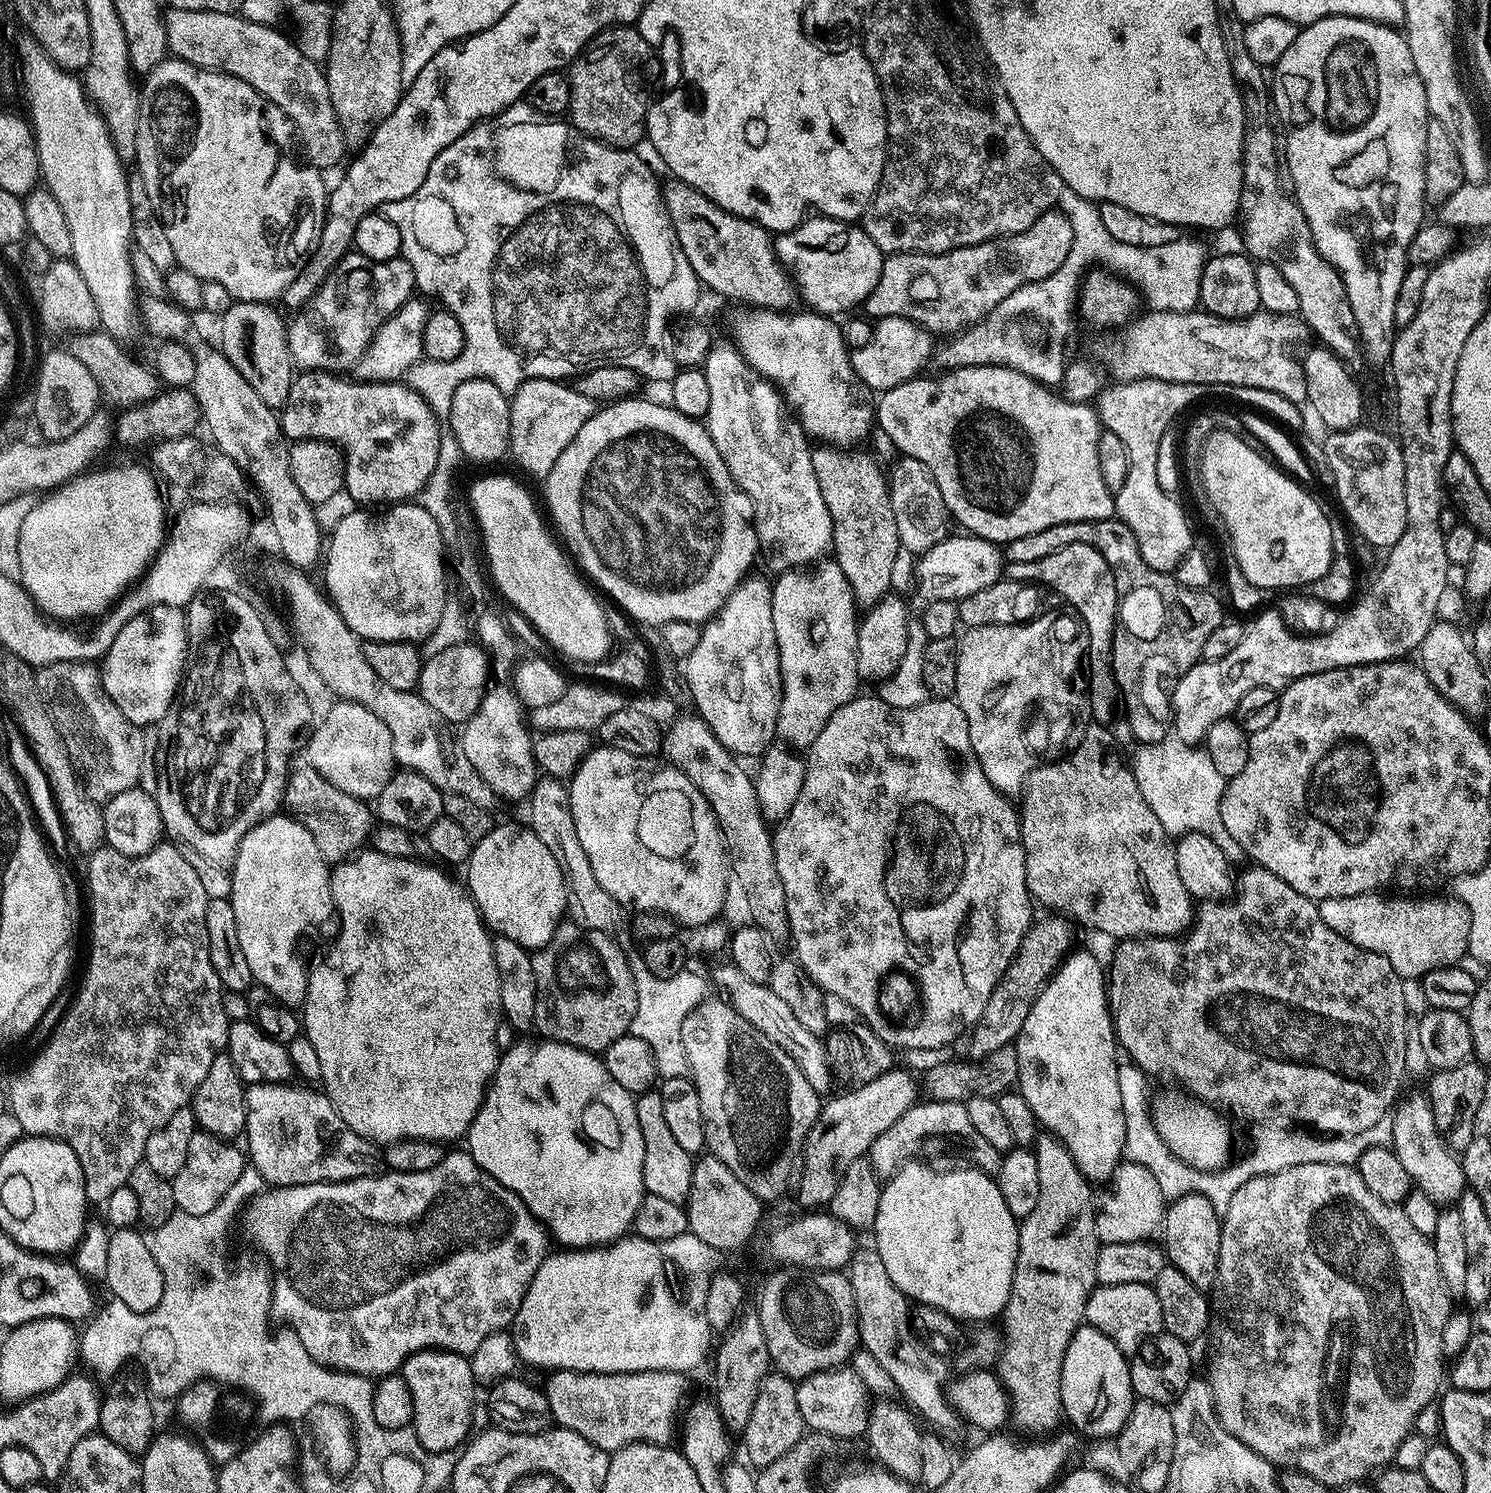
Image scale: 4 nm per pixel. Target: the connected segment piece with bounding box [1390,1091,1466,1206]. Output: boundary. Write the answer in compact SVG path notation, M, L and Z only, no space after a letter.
M1420 1091L1414 1093L1413 1096L1406 1096L1395 1105L1390 1116L1392 1152L1398 1154L1398 1162L1402 1162L1406 1174L1410 1174L1413 1185L1419 1191L1425 1192L1433 1202L1444 1206L1449 1202L1459 1201L1461 1194L1466 1191L1461 1157L1449 1148L1448 1143L1441 1136L1434 1122L1434 1110L1430 1106L1427 1095Z

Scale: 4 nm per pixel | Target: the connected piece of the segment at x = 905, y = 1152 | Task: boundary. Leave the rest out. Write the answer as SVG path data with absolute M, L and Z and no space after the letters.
M928 1098L926 1099L927 1101L925 1104L923 1102L917 1102L912 1105L912 1108L910 1110L906 1110L906 1114L902 1114L902 1118L898 1118L898 1122L894 1122L892 1126L888 1130L885 1130L878 1136L878 1138L875 1138L872 1147L870 1149L870 1159L872 1161L872 1165L874 1166L874 1170L876 1171L876 1175L881 1177L881 1178L891 1178L897 1170L899 1170L903 1164L909 1163L910 1158L915 1157L912 1156L915 1154L916 1151L919 1150L919 1148L923 1149L926 1145L926 1138L928 1136L944 1136L944 1140L956 1140L958 1143L960 1143L960 1147L962 1149L963 1155L968 1155L973 1165L975 1167L979 1168L981 1172L986 1172L989 1174L994 1174L996 1171L999 1170L1000 1168L1000 1161L1002 1159L1002 1154L998 1150L994 1150L994 1146L990 1146L990 1142L986 1142L986 1138L982 1138L982 1134L978 1134L978 1130L976 1127L974 1127L973 1124L970 1123L970 1117L966 1114L966 1106L964 1103L960 1103L958 1101L940 1101L940 1100L935 1100L933 1098Z

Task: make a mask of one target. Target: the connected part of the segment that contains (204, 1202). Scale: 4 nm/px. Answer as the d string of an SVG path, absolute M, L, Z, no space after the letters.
M197 1130L194 1138L190 1138L190 1147L186 1153L186 1166L171 1177L174 1190L174 1202L179 1211L201 1216L210 1214L226 1194L230 1194L230 1186L238 1182L238 1178L246 1167L246 1156L235 1148L235 1143L221 1140L220 1137L203 1130Z

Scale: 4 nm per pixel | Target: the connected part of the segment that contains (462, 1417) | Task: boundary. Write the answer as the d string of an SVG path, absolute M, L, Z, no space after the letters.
M439 1350L415 1352L404 1364L402 1379L410 1390L410 1398L414 1398L414 1418L410 1428L422 1447L433 1454L459 1449L473 1431L472 1399L478 1391L469 1357Z

